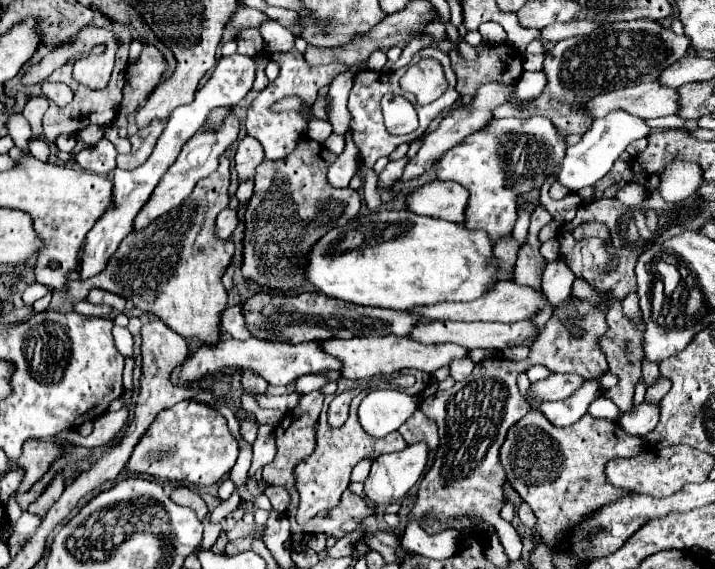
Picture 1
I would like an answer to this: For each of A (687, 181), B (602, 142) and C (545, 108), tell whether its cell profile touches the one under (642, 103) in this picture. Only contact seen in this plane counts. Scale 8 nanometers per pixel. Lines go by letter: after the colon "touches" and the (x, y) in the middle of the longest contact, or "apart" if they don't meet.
A: apart
B: touches (620, 110)
C: touches (608, 91)

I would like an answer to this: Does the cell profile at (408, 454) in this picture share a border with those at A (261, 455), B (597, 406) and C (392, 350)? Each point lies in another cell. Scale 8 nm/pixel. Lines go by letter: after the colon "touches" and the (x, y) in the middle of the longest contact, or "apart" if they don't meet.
A: apart
B: apart
C: apart

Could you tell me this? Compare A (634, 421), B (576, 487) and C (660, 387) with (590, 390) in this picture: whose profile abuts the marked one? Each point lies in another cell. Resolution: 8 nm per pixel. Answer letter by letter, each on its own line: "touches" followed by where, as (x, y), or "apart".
A: apart
B: touches (552, 422)
C: apart

